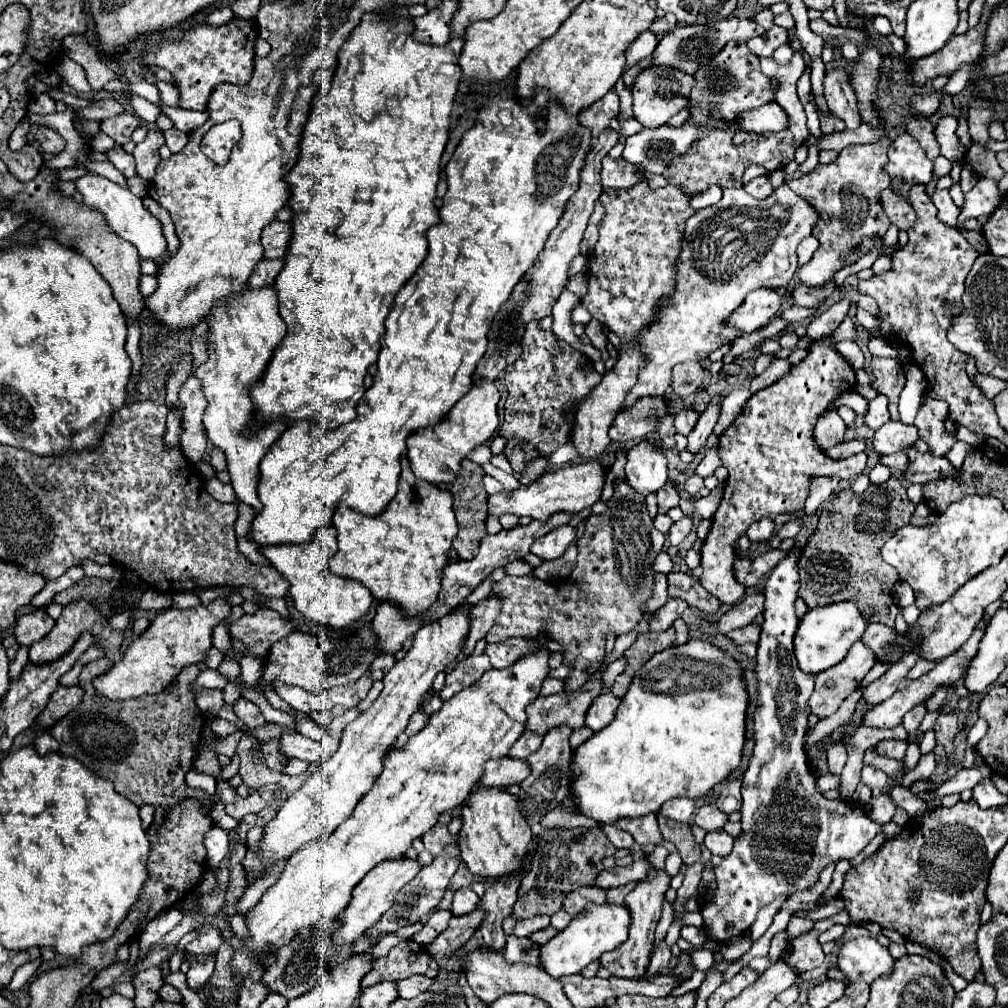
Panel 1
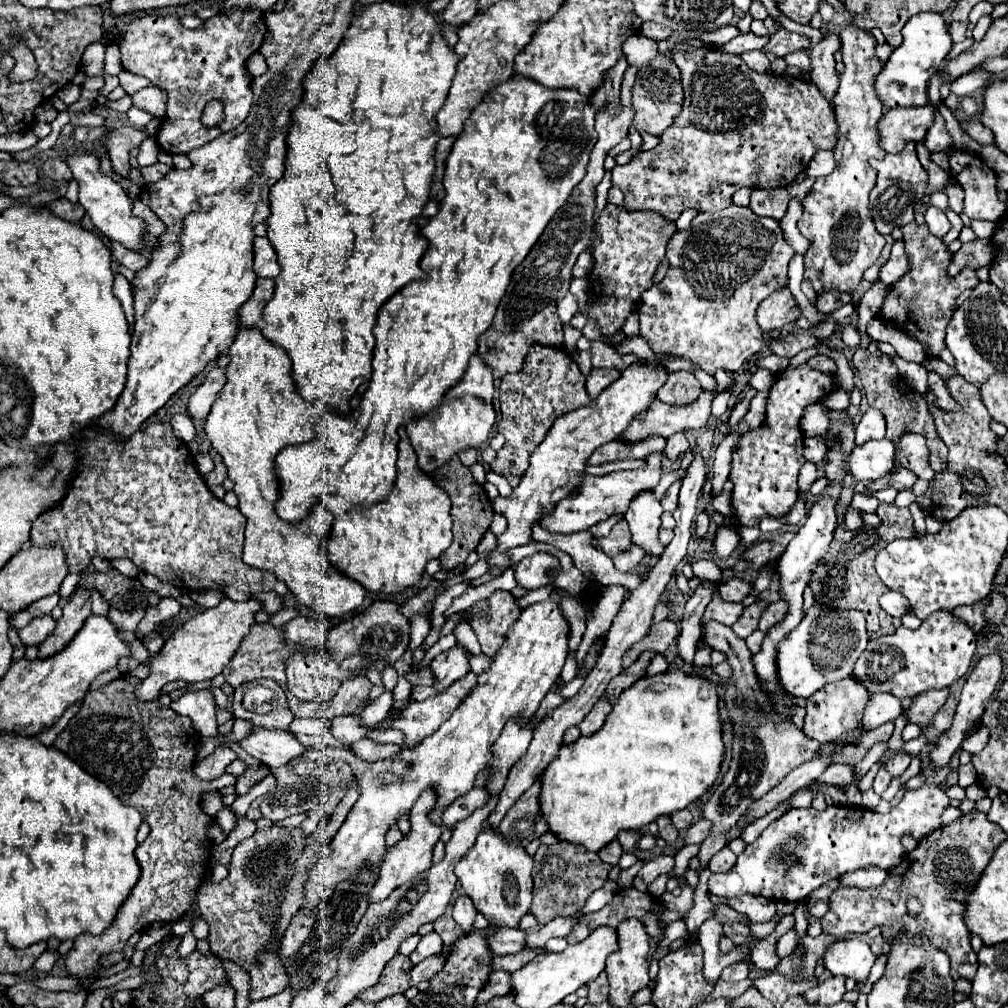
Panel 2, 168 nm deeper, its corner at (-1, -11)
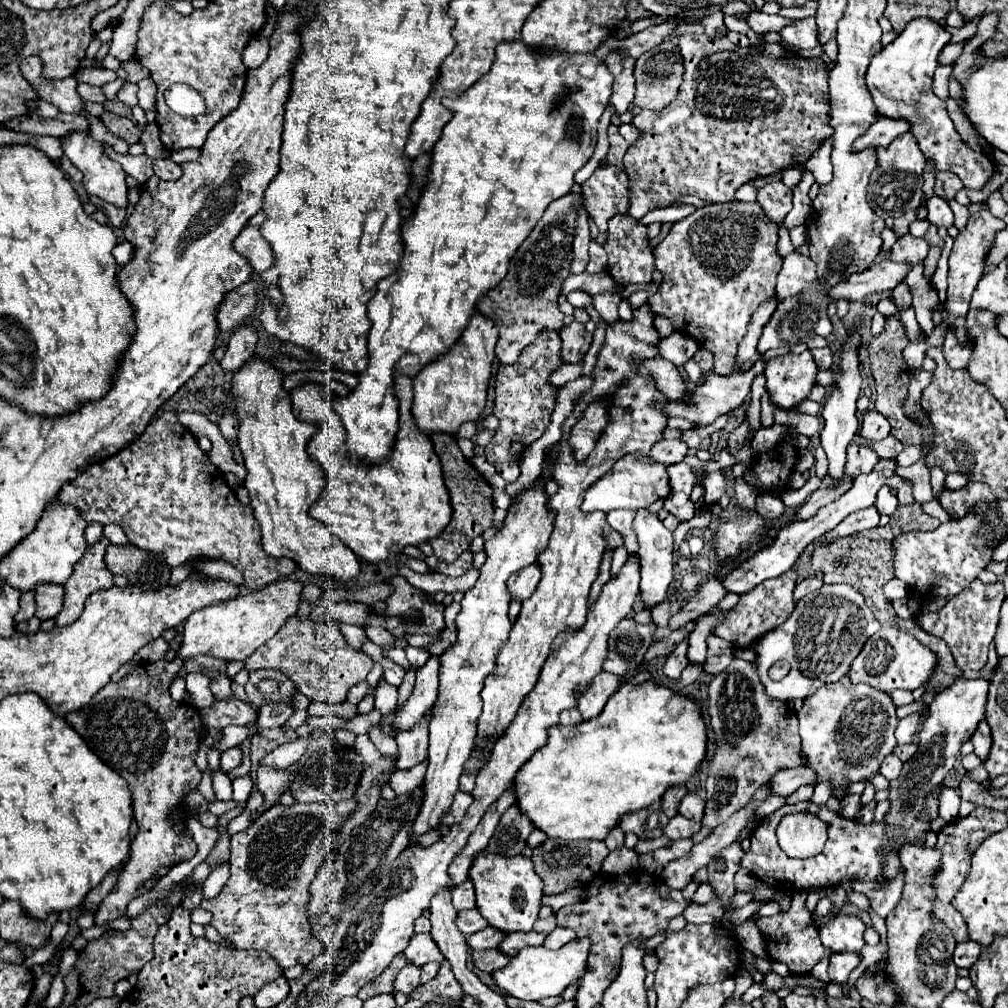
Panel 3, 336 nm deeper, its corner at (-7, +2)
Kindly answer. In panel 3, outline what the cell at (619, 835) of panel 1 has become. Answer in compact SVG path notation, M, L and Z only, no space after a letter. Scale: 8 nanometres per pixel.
M614 827L614 829L608 833L608 837L604 839L604 843L606 843L606 847L608 847L610 851L616 851L616 849L624 847L624 831L622 831L620 827Z

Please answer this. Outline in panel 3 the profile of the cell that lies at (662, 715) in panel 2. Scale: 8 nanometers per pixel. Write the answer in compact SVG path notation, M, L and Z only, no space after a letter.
M644 681L640 685L624 683L608 699L608 703L604 705L604 711L596 719L582 721L582 723L578 723L574 727L556 725L556 727L550 727L548 729L548 743L540 751L536 751L532 755L532 759L528 759L528 763L524 763L524 767L520 767L520 771L514 777L514 783L516 783L516 805L520 807L520 811L524 811L524 815L528 815L528 819L532 821L532 825L536 829L544 831L552 839L568 839L568 841L578 841L578 839L604 839L608 835L608 831L618 825L618 821L622 819L622 815L626 815L630 811L644 809L644 807L660 801L662 795L664 795L664 791L668 787L672 787L676 783L686 783L694 775L694 771L700 767L704 755L706 755L706 727L704 727L704 721L702 721L702 715L700 715L700 707L698 707L698 703L694 699L676 695L670 689L658 687L658 685L650 683L650 681Z

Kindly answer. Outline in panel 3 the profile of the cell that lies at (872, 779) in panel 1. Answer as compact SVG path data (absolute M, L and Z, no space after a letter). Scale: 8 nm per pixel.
M888 755L888 757L884 759L882 767L880 767L880 773L882 773L888 781L892 781L892 779L896 779L896 777L900 775L900 769L902 769L902 761L900 761L896 755Z

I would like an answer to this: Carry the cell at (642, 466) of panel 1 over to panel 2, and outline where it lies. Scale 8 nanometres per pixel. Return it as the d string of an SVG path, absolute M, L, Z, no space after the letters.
M654 490L638 492L638 496L634 496L634 500L630 502L628 512L624 514L624 518L630 524L632 542L642 546L648 554L654 556L660 556L664 550L664 546L658 544L660 514L662 514L662 506Z

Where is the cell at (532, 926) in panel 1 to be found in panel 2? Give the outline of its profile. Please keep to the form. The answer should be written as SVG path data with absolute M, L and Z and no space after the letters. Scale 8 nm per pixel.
M498 928L494 936L488 938L488 946L496 956L514 954L526 946L526 932L518 928Z

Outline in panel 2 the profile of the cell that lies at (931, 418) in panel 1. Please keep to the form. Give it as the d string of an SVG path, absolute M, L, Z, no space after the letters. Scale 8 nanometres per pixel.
M908 434L896 444L896 456L900 456L900 462L904 468L910 468L916 472L920 478L932 480L934 470L930 466L930 450L928 450L928 440L926 436L918 434Z

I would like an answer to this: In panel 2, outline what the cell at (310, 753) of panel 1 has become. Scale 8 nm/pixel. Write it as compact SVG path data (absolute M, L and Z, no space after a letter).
M254 728L240 746L268 768L286 766L290 760L300 758L306 748L296 740L294 734L282 730L258 730Z

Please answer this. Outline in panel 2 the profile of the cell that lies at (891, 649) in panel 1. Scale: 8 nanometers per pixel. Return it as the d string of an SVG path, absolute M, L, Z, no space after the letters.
M952 610L934 612L916 630L900 626L892 636L868 640L866 650L854 666L854 676L864 682L868 692L890 692L898 698L912 698L930 688L952 686L956 680L960 680L970 668L976 652L976 640L978 638L974 638L972 628L964 622L958 622Z

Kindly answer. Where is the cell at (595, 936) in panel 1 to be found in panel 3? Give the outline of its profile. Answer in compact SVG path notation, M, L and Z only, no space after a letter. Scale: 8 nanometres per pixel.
M576 939L568 943L568 947L562 947L558 951L548 951L544 947L524 947L518 955L510 959L504 969L494 971L492 979L504 995L512 995L520 1001L538 1001L544 997L554 997L560 995L570 983L580 979L580 975L584 975L588 949L588 939Z

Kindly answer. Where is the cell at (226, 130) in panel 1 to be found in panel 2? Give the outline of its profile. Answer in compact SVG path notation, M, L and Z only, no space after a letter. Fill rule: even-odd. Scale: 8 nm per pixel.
M236 10L230 14L222 14L222 16L212 16L212 18L208 18L208 22L200 30L184 28L180 24L180 20L174 16L166 16L166 18L142 16L128 26L124 40L120 42L122 68L132 72L132 74L150 78L150 82L154 86L160 86L162 90L168 92L166 118L164 118L162 128L156 136L156 142L164 152L186 154L190 150L186 146L202 146L204 142L210 142L210 140L214 140L226 132L232 132L234 128L238 128L244 122L253 102L250 84L254 80L252 74L246 70L246 58L250 54L258 52L258 48L262 46L264 34L266 34L266 24L264 24L264 14L260 10L244 10L244 12ZM210 100L222 100L224 102L226 118L216 128L204 128L200 124L202 110L204 110L206 102L210 102Z

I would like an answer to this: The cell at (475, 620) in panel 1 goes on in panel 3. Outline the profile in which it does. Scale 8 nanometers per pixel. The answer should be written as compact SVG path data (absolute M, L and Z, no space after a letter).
M430 657L424 667L416 673L416 687L402 709L394 715L390 727L392 731L408 731L408 727L414 727L422 715L432 709L438 693L438 669L440 669L440 657Z

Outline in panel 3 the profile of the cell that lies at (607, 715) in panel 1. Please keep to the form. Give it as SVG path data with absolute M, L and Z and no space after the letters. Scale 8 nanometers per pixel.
M600 673L596 675L596 679L592 679L592 683L588 685L588 691L584 691L584 695L580 695L580 703L576 705L578 711L582 713L584 719L592 719L596 715L600 715L600 711L604 709L608 697L612 693L616 693L620 689L620 677L612 675L612 673Z

